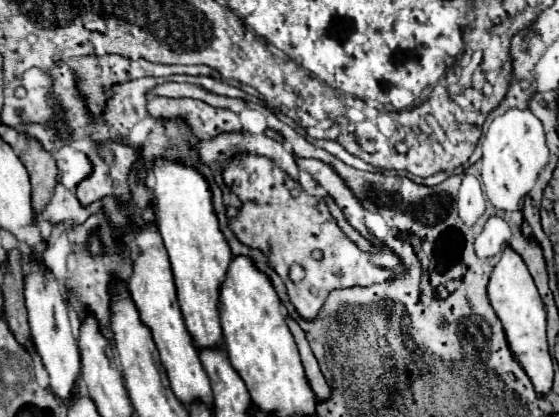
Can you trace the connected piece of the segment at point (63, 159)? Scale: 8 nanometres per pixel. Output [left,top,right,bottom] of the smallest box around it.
[54,143,92,191]

